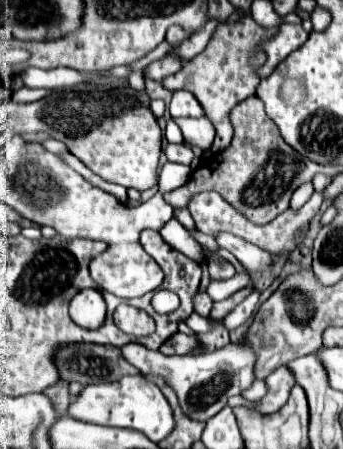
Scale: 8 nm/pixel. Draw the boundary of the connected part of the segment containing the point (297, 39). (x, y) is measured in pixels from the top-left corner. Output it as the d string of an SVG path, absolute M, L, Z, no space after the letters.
M281 24L279 34L265 44L265 52L267 52L267 62L263 68L259 68L259 78L265 78L267 74L271 74L275 70L275 66L287 58L293 50L297 50L305 40L309 38L309 34L295 24Z

